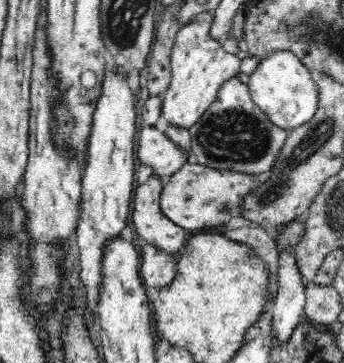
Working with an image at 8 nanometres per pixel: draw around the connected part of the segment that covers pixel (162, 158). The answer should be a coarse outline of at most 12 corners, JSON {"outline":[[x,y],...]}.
{"outline":[[143,127],[136,158],[167,179],[188,162],[187,152]]}

